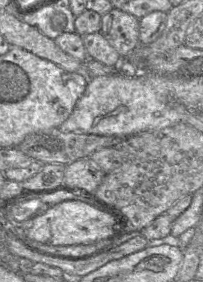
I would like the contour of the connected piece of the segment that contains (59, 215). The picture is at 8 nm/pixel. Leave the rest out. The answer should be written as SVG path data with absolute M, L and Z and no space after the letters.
M79 200L60 202L43 214L30 221L30 227L25 232L25 240L40 242L47 245L89 245L110 236L113 232L113 217L89 203Z

